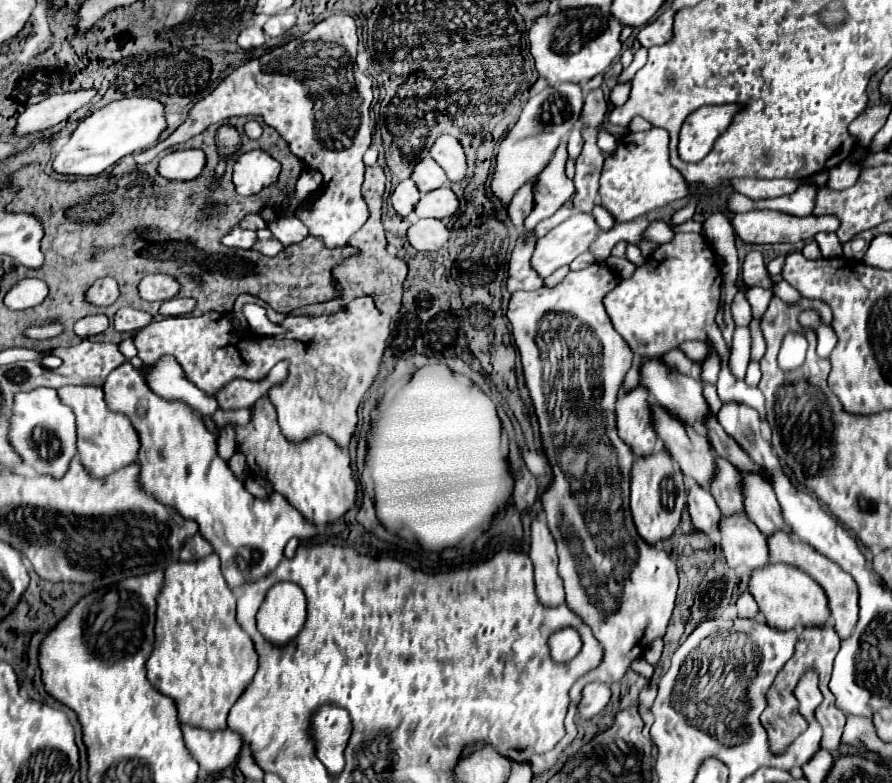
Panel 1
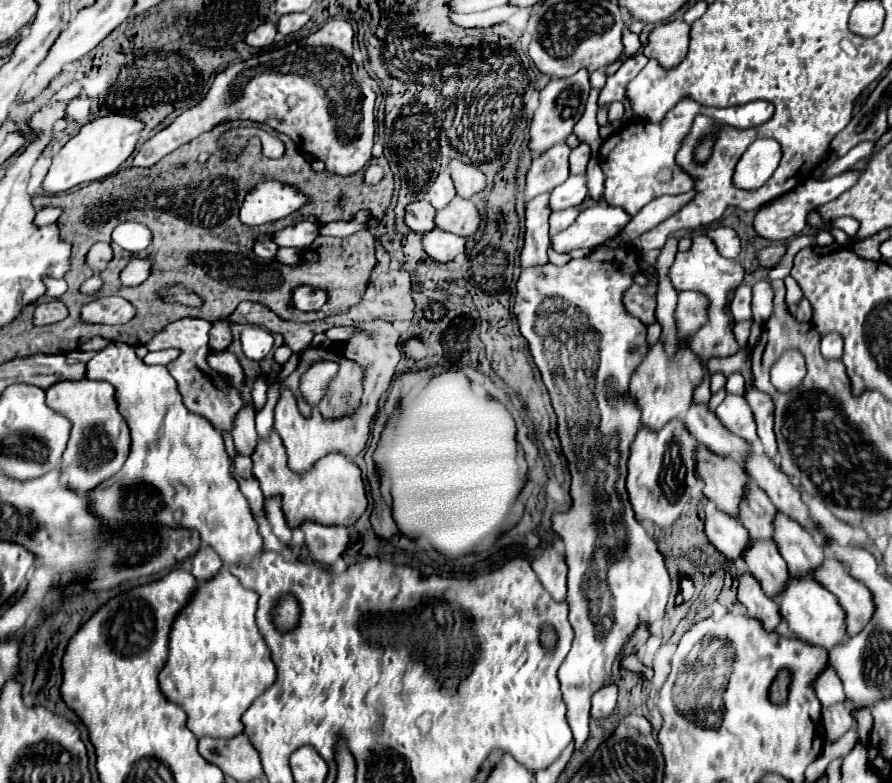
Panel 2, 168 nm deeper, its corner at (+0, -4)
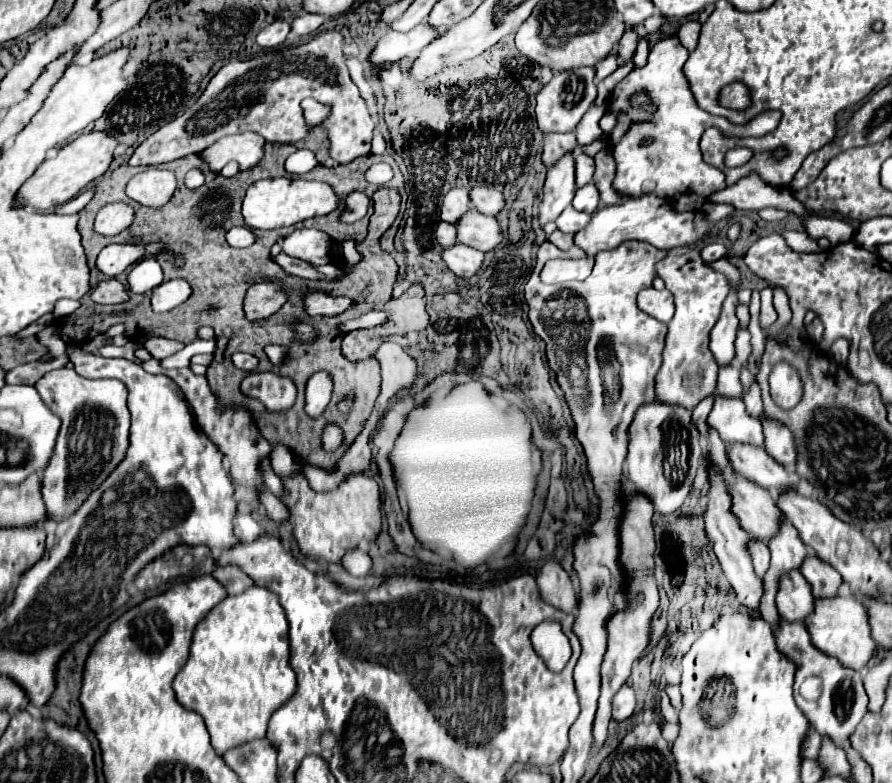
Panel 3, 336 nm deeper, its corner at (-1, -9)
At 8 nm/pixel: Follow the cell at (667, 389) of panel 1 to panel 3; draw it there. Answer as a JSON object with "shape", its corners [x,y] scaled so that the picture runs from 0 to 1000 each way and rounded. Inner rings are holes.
{"shape":[[[821,567],[814,570],[814,582],[823,603],[852,618],[861,628],[874,631],[879,626],[890,623],[890,618],[895,616],[895,608],[883,608],[879,598],[865,582],[861,582],[854,570]]]}

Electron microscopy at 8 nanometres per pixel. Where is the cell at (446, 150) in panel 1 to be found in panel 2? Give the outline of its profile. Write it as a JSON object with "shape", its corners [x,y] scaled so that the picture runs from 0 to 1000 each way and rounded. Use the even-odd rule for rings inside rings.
{"shape":[[[503,208],[503,221],[506,229],[512,239],[515,252],[519,254],[528,254],[533,246],[539,246],[546,239],[546,229],[544,223],[533,213],[533,211],[521,211],[521,208]]]}

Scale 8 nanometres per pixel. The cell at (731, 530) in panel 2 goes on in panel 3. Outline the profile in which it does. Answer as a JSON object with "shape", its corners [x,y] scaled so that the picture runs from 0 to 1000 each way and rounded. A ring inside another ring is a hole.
{"shape":[[[841,685],[841,713],[845,718],[845,731],[854,738],[863,720],[863,702],[859,692],[850,692],[850,687]]]}

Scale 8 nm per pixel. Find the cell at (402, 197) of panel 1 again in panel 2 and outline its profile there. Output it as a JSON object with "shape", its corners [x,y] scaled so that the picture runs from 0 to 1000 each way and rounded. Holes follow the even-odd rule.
{"shape":[[[465,257],[465,259],[456,262],[454,282],[463,295],[481,298],[488,292],[488,267],[479,257]]]}

